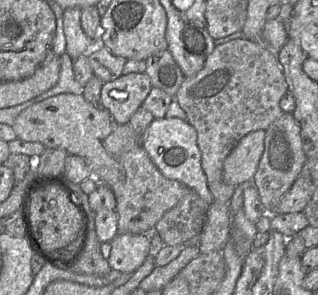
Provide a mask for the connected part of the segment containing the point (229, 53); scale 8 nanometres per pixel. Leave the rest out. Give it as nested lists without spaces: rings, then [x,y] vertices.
[[[233,39],[217,44],[203,68],[196,75],[185,77],[173,99],[180,104],[187,115],[187,121],[196,130],[197,144],[202,154],[201,165],[213,200],[230,201],[235,186],[223,180],[224,160],[243,137],[257,130],[266,130],[281,117],[284,112],[280,107],[280,100],[288,92],[288,85],[276,54],[247,39]]]

